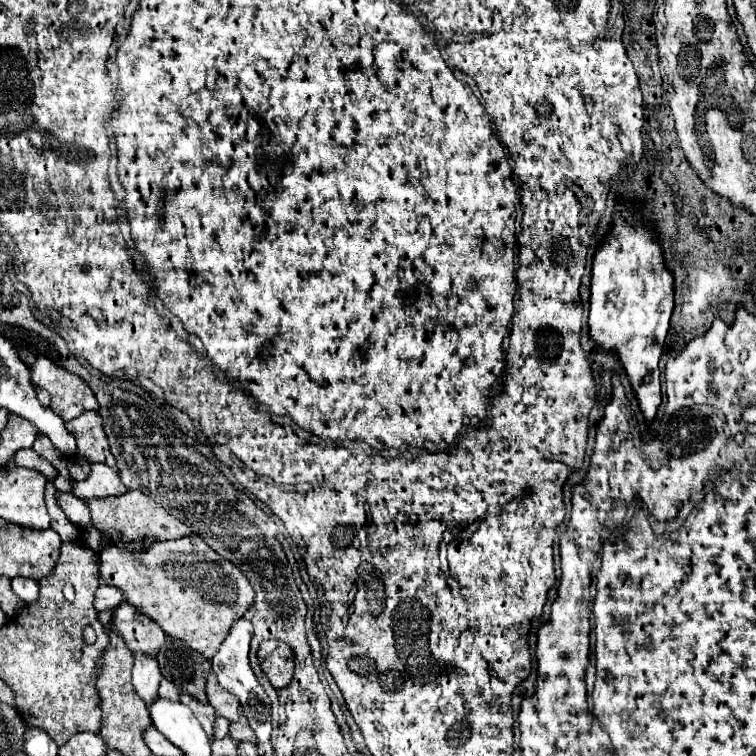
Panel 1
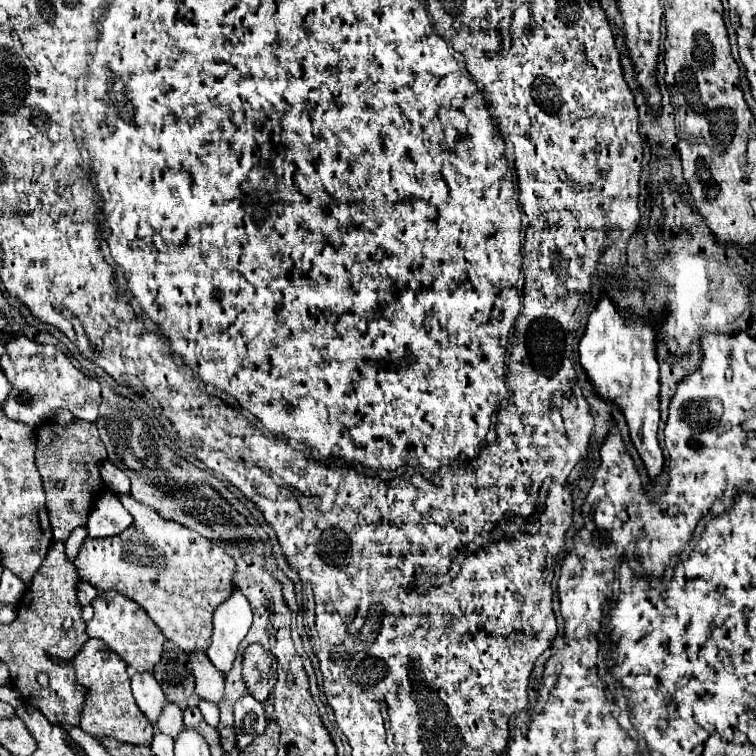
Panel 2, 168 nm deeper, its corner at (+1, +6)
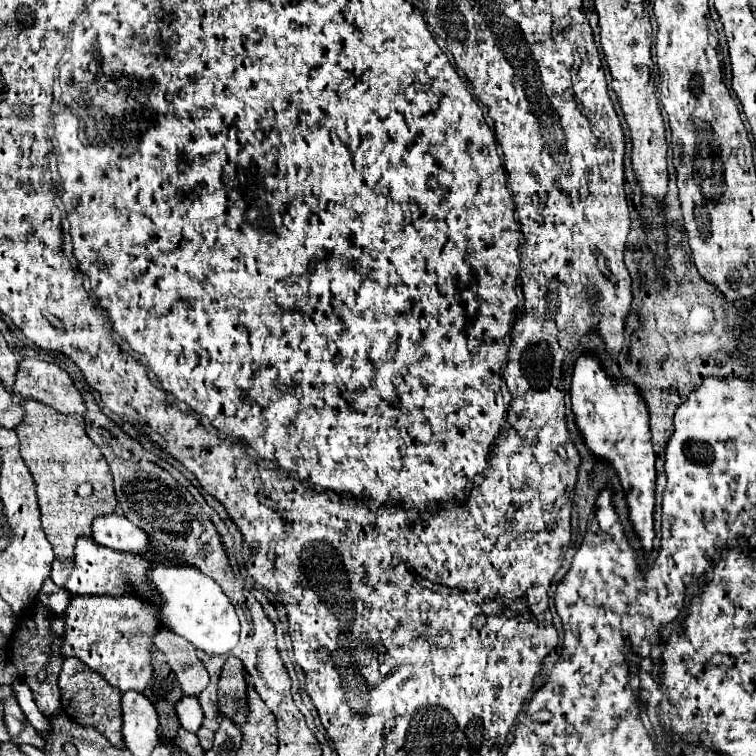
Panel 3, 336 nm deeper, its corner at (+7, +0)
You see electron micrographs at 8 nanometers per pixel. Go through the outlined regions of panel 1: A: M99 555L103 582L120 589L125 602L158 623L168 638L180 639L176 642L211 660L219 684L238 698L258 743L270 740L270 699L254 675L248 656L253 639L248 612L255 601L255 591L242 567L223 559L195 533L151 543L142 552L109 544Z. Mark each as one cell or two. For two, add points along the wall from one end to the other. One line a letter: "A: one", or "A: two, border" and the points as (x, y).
A: two, border (247, 615), (242, 615), (232, 625), (211, 659)

